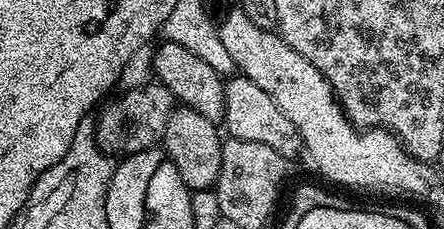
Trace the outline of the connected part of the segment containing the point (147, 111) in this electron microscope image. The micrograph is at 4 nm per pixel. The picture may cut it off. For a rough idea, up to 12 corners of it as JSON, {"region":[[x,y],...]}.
{"region":[[149,82],[109,99],[94,128],[101,152],[157,147],[174,110]]}

